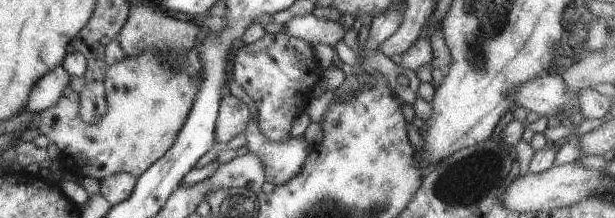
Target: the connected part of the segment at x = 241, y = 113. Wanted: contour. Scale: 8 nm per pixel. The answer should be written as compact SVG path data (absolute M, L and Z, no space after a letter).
M225 94L218 107L214 125L214 140L226 144L232 137L244 133L244 127L249 120L249 108L241 100Z

